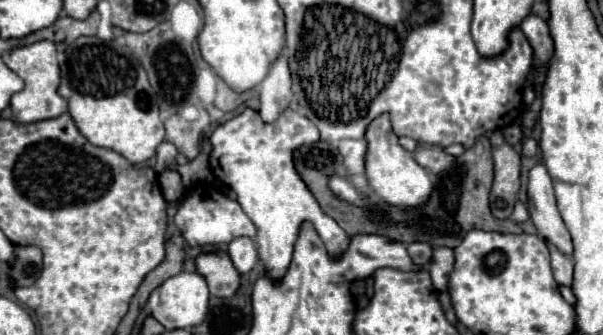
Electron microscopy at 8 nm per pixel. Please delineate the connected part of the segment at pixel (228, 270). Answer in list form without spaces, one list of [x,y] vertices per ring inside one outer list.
[[[227,252],[199,254],[197,256],[197,272],[201,276],[205,276],[211,296],[229,298],[239,288],[239,272],[235,270]]]

